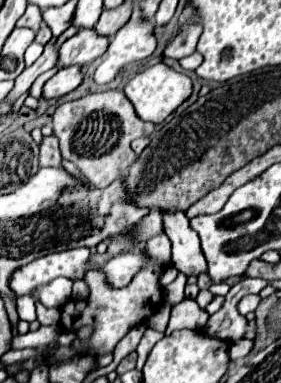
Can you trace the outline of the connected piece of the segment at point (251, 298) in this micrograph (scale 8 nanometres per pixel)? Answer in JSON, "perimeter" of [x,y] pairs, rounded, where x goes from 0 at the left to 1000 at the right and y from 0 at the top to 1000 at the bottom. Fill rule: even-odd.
{"perimeter":[[[875,770],[875,775],[861,775],[854,791],[847,791],[847,812],[854,812],[861,822],[875,822],[875,817],[890,817],[890,812],[911,812],[911,802],[918,802],[925,786],[929,778],[918,775],[918,770]]]}

